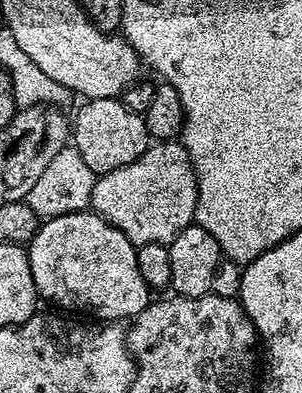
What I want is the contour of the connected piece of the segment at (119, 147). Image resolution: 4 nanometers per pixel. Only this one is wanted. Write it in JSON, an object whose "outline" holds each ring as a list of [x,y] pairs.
{"outline":[[[119,97],[87,99],[82,102],[79,114],[75,119],[73,117],[73,148],[97,175],[117,171],[117,167],[125,167],[133,163],[133,159],[141,159],[149,144],[142,112],[134,113],[121,102]]]}

